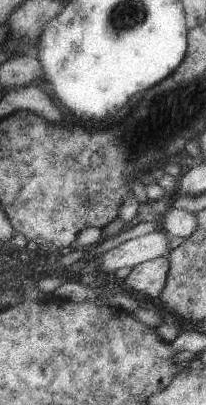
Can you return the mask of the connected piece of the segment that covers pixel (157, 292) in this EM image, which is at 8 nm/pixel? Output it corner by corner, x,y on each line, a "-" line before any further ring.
165,255
136,266
127,280
127,284
149,294
152,298
161,297
168,285
172,272
172,258

